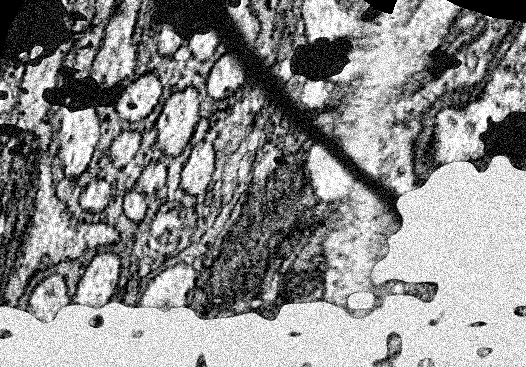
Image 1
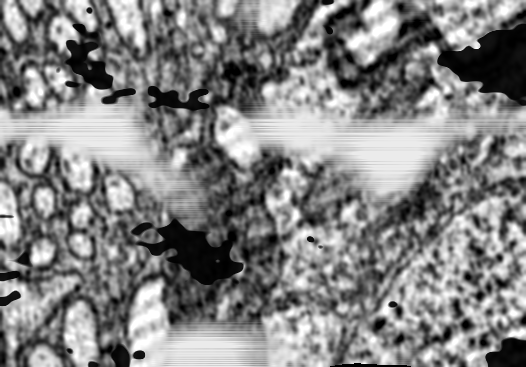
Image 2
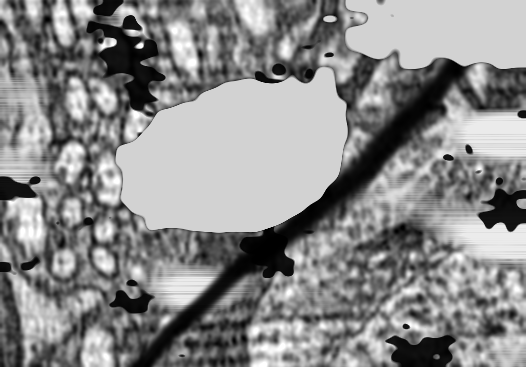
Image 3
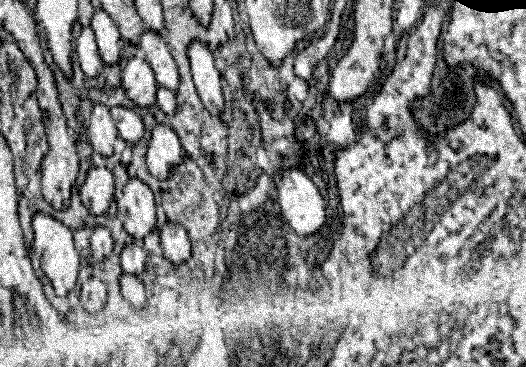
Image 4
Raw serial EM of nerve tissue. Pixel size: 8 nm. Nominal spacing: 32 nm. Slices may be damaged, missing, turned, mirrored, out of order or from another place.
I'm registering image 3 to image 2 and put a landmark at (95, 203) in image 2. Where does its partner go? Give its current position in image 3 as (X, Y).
(122, 219)

